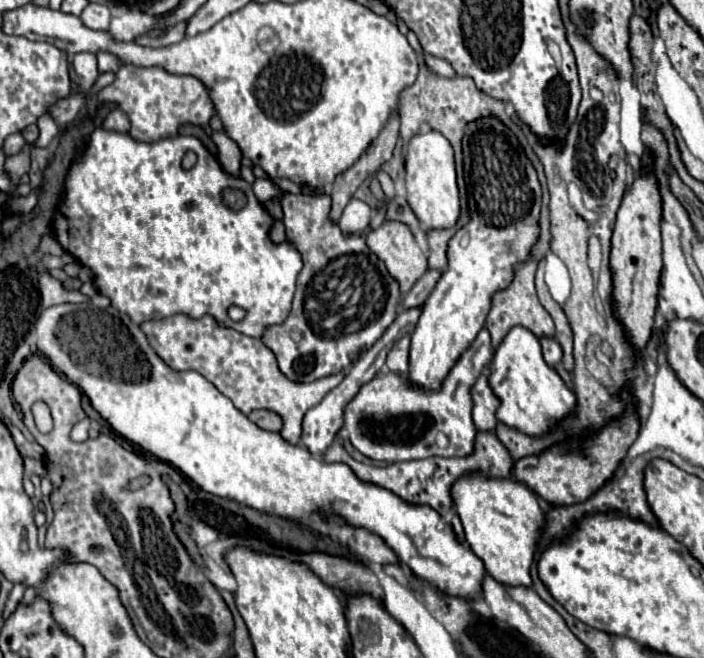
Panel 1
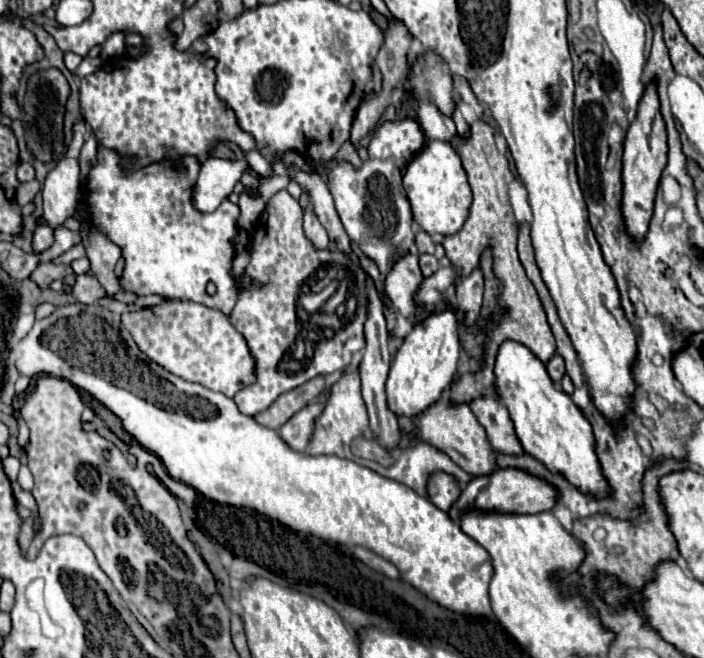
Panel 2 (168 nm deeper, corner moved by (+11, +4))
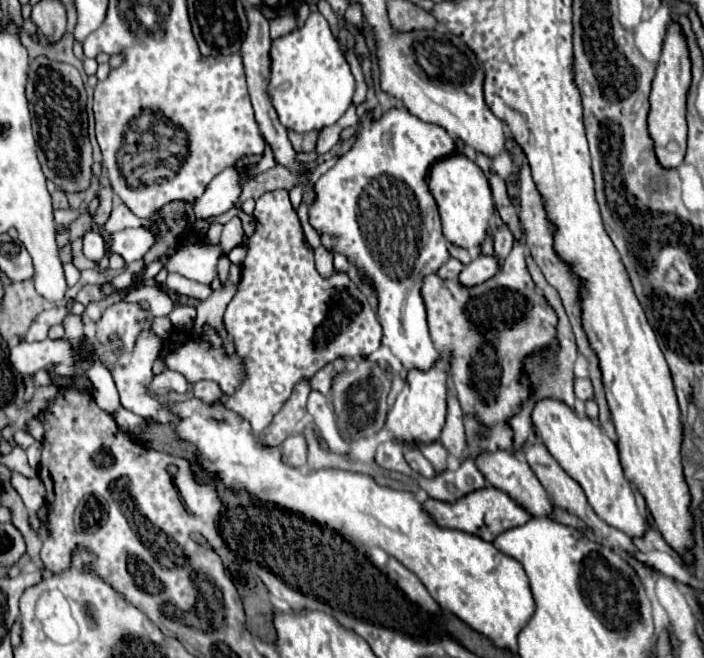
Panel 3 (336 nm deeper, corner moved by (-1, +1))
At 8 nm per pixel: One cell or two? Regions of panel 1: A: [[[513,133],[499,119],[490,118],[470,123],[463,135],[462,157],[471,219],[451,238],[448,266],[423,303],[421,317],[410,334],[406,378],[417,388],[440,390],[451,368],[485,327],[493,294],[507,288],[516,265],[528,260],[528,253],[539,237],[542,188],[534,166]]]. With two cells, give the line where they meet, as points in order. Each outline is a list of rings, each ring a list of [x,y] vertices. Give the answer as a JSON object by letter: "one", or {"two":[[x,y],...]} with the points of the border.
{"A":"one"}

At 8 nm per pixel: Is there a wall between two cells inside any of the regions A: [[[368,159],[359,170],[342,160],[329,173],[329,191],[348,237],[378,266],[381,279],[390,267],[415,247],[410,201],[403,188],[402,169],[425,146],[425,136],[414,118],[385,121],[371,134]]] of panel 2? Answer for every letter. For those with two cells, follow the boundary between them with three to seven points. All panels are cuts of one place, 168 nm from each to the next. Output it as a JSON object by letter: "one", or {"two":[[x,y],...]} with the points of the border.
{"A":"one"}

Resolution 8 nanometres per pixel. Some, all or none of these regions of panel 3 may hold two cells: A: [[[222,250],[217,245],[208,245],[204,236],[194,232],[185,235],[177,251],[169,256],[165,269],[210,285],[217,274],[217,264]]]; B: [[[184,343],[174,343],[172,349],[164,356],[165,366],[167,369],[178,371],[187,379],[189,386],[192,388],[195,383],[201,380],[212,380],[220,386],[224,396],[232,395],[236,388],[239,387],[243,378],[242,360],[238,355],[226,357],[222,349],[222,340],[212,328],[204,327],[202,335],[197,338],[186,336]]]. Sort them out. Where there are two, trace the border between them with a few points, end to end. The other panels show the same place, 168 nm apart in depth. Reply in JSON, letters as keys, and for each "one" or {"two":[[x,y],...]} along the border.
{"A":"one","B":"one"}

